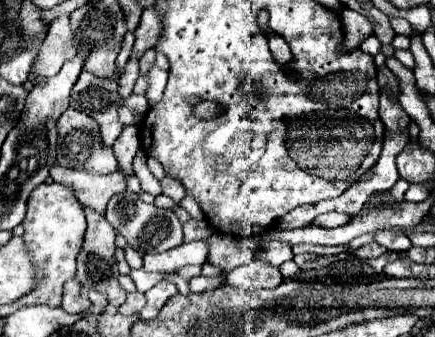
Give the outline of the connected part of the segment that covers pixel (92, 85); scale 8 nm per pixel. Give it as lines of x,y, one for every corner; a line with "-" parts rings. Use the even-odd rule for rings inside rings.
81,72
71,90
69,106
79,108
99,124
101,138
107,146
113,146
123,128
123,124
117,120
117,98
119,92
115,80
97,78
89,72

